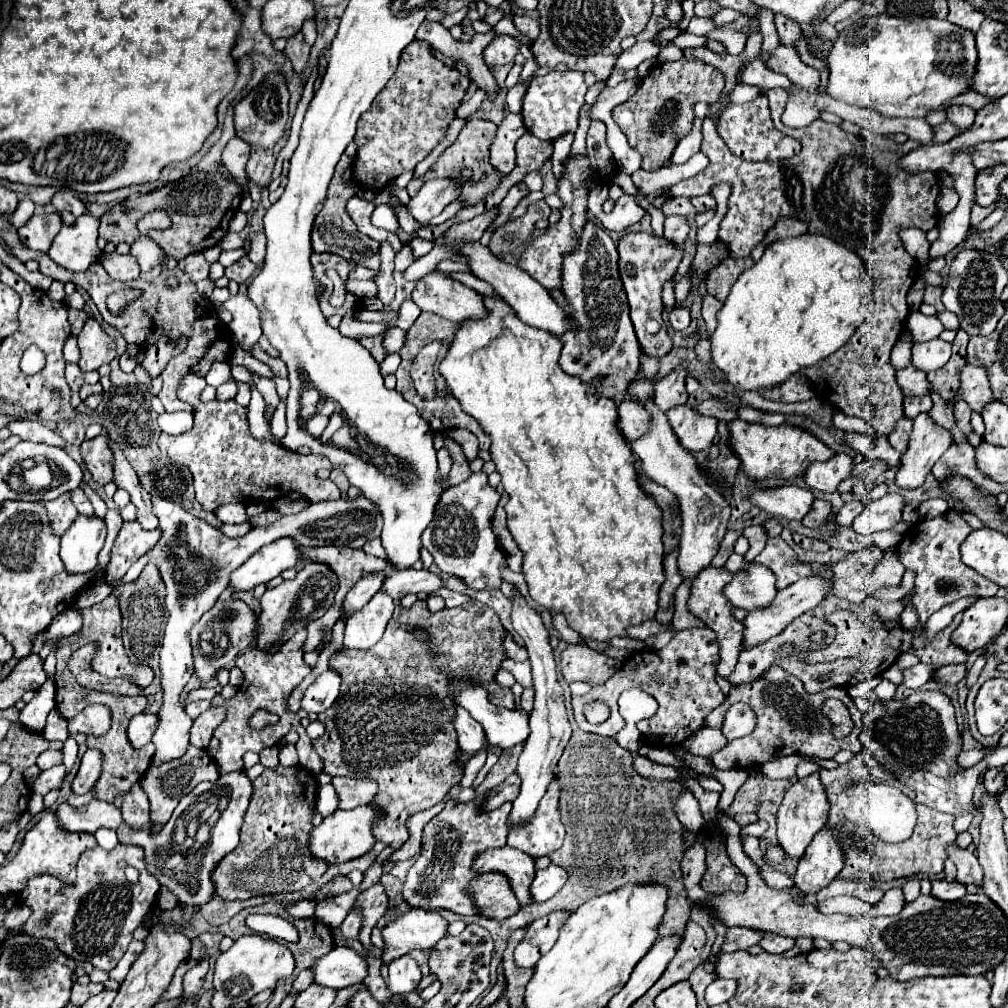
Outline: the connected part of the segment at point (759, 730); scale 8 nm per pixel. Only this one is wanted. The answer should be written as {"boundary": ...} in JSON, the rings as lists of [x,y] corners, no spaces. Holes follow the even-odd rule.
{"boundary":[[[771,665],[767,669],[767,673],[763,673],[759,679],[755,679],[751,683],[733,685],[729,695],[727,695],[727,701],[719,709],[709,713],[707,727],[721,727],[727,705],[737,703],[737,701],[743,701],[753,709],[753,713],[757,717],[757,725],[755,725],[753,733],[749,733],[741,739],[729,741],[719,753],[715,753],[711,757],[711,761],[717,769],[755,771],[757,765],[763,765],[767,761],[773,761],[773,759],[779,759],[779,757],[785,757],[785,755],[793,755],[793,753],[819,757],[819,759],[831,759],[839,749],[847,749],[851,753],[859,753],[863,749],[863,745],[859,741],[859,729],[861,729],[861,717],[863,715],[859,713],[853,699],[849,699],[847,691],[843,687],[829,687],[829,689],[823,689],[819,693],[807,693],[799,679],[785,673],[779,665]],[[831,697],[845,703],[845,707],[849,709],[851,719],[855,723],[853,731],[847,737],[841,737],[841,739],[833,737],[833,725],[825,717],[825,713],[821,711],[823,701],[827,701]]]}

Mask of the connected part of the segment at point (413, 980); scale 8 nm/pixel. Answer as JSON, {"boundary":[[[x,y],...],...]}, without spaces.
{"boundary":[[[399,957],[389,963],[389,979],[387,979],[387,989],[391,993],[417,993],[419,981],[421,981],[421,969],[419,965],[409,957]]]}

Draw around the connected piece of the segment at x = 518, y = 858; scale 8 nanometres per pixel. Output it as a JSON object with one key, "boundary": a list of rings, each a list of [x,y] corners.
{"boundary":[[[501,847],[485,851],[483,857],[479,857],[479,871],[501,871],[511,879],[511,887],[519,903],[531,905],[531,893],[529,885],[535,877],[535,859],[521,849],[515,847]]]}

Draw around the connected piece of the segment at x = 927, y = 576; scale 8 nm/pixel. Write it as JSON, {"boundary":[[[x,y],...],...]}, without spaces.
{"boundary":[[[947,511],[941,517],[935,519],[921,519],[909,531],[903,535],[903,541],[899,543],[899,561],[905,569],[911,569],[915,573],[915,591],[909,597],[911,605],[915,607],[919,615],[919,623],[913,629],[913,635],[921,634],[929,617],[941,607],[961,599],[961,597],[976,596],[979,598],[993,597],[996,595],[999,585],[989,581],[987,577],[981,577],[975,569],[967,567],[961,561],[961,541],[971,533],[971,527],[961,519],[957,511]]]}

